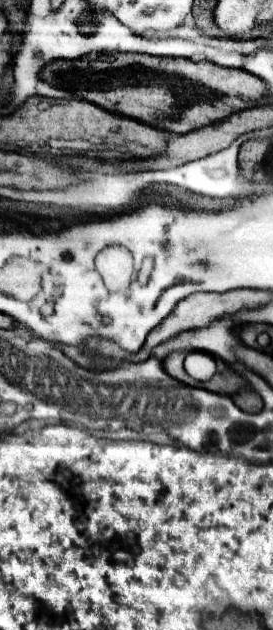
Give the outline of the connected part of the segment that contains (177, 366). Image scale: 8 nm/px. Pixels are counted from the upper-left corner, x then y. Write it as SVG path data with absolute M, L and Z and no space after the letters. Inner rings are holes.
M174 352L171 353L171 355L167 355L167 359L165 359L165 371L167 371L169 375L173 375L175 379L179 379L179 381L187 383L187 385L193 385L195 381L193 381L193 378L184 370L183 363L185 357L185 352Z

